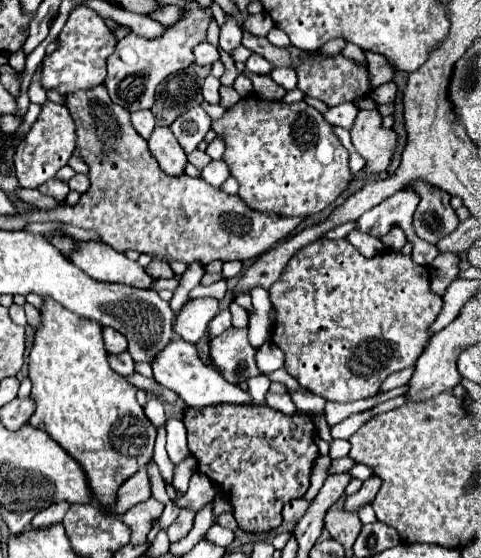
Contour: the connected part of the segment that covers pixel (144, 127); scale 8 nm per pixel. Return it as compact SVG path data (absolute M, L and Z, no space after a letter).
M150 110L134 112L134 114L132 114L132 124L134 124L136 132L138 132L144 140L148 140L150 134L152 134L152 130L154 130L154 116L152 116Z

